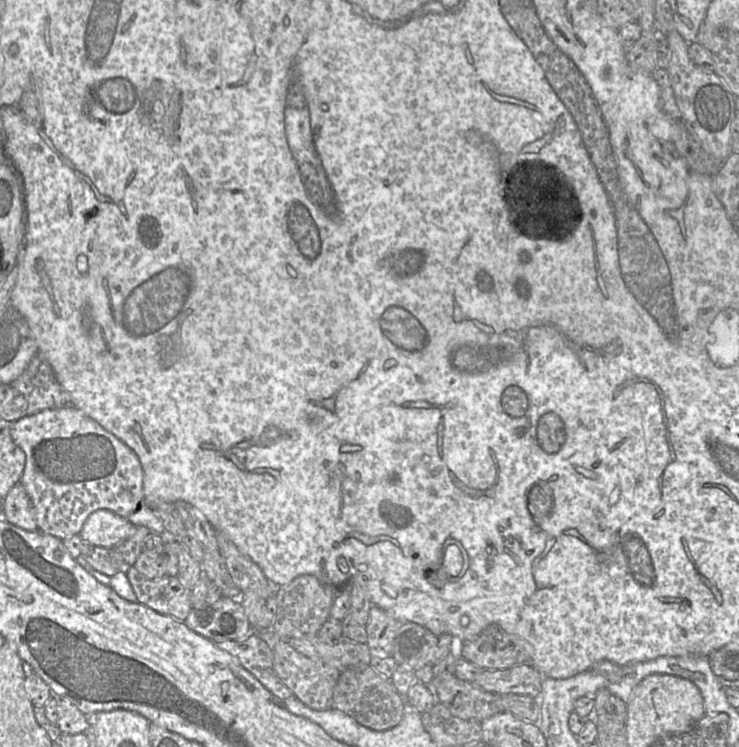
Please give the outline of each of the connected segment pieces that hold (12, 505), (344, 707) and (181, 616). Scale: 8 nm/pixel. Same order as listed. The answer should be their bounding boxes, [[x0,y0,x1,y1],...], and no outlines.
[[1,484,38,530],[331,665,404,731],[126,567,191,622]]

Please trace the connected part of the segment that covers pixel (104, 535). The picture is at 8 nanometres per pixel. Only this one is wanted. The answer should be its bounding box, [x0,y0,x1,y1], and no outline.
[79,510,135,547]

